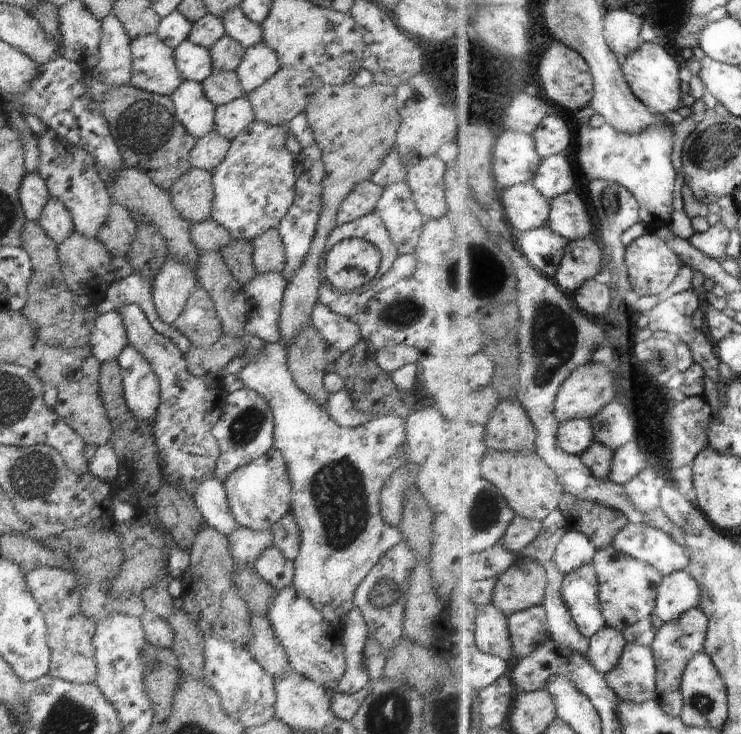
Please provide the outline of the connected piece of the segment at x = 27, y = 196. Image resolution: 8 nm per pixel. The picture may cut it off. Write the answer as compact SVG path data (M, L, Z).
M38 173L24 175L20 183L19 200L26 220L39 222L49 197L44 179Z

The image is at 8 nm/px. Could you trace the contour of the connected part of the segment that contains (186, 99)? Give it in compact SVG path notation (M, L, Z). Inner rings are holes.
M184 81L169 97L174 104L174 114L193 137L199 139L215 130L216 105L206 98L201 83Z

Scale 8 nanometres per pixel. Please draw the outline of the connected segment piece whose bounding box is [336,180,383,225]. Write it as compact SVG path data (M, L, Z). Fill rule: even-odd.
M366 180L356 184L340 204L336 219L337 224L350 223L368 213L374 213L376 203L382 193L383 188L372 181Z

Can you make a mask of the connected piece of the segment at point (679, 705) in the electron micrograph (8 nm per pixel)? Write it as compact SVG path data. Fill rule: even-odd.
M701 607L694 608L678 620L665 623L663 628L660 629L656 640L652 643L651 647L655 652L656 662L659 666L658 701L672 716L682 716L685 705L682 678L686 674L691 660L695 659L699 652L705 650L710 627L710 616Z

